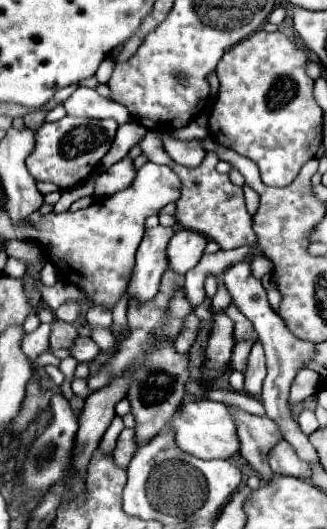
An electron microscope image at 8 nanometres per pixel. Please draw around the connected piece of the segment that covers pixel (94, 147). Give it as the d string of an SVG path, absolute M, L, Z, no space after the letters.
M64 116L58 122L44 122L36 132L36 148L28 156L26 166L28 172L42 182L52 182L60 190L68 190L88 180L92 170L100 164L104 154L110 150L112 140L116 136L118 122L108 120L92 120L92 118L74 118Z

